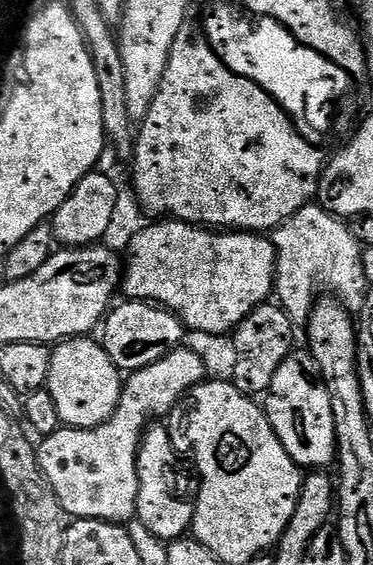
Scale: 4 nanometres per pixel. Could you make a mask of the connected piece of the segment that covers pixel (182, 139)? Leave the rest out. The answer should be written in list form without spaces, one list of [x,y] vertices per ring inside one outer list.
[[[186,16],[172,44],[160,88],[146,117],[141,119],[132,155],[134,194],[154,216],[166,215],[203,228],[273,232],[300,208],[315,201],[318,179],[328,161],[327,151],[304,134],[298,118],[290,115],[266,86],[230,66],[228,58],[214,46],[210,32],[198,32],[196,28],[196,18]]]

